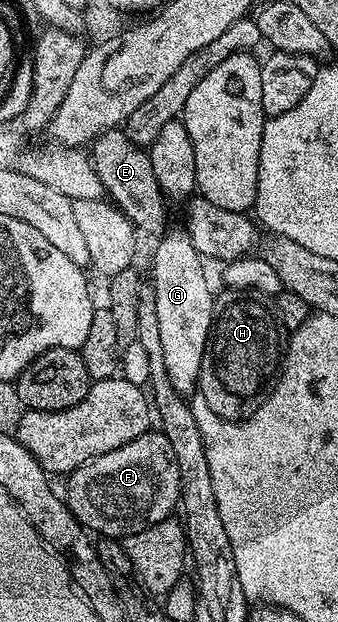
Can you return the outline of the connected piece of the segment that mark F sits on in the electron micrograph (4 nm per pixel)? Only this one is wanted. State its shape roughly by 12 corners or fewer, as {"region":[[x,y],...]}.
{"region":[[146,432],[75,468],[69,511],[118,540],[181,501],[175,448]]}

